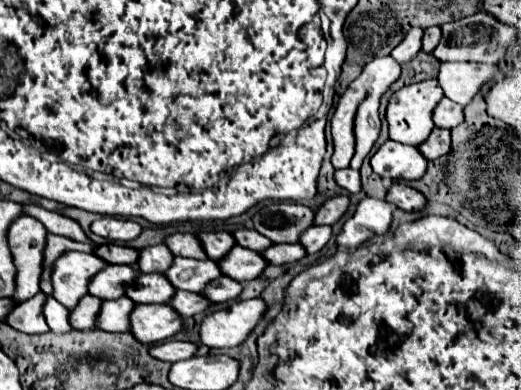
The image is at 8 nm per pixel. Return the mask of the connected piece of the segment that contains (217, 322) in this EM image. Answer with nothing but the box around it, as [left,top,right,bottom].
[200,298,266,348]

